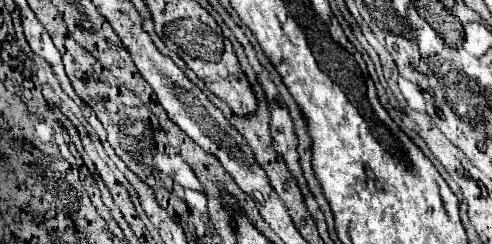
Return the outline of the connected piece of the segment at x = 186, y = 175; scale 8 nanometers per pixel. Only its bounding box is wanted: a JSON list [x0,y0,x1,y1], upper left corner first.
[155,153,205,193]

